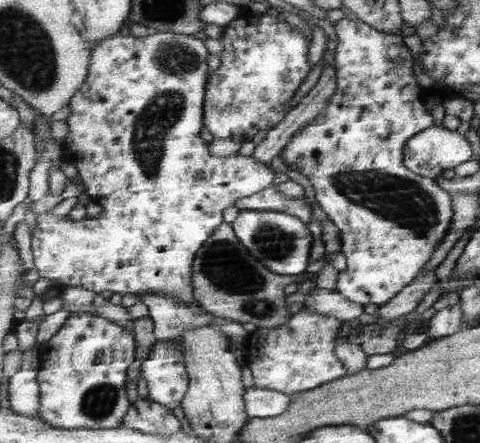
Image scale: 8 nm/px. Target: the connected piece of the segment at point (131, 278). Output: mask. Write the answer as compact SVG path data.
M121 32L101 40L96 45L91 56L89 75L83 82L82 88L73 96L70 104L70 115L68 122L69 132L64 139L63 160L72 164L82 178L84 190L92 201L102 205L104 209L96 218L85 218L81 225L72 225L71 218L55 215L52 213L34 214L35 229L33 229L33 256L35 266L41 278L46 278L65 287L78 286L95 294L110 291L112 293L125 295L131 294L142 297L148 293L158 296L171 296L183 300L192 309L201 308L194 294L192 286L192 268L195 264L196 254L203 248L216 229L225 221L224 211L237 204L237 200L258 194L272 186L272 177L276 178L276 172L268 164L256 160L253 153L243 156L239 153L227 157L214 157L208 150L208 141L200 138L200 130L204 128L204 103L207 95L207 80L210 66L208 66L208 51L204 38L199 35L176 34L175 32L151 33L146 38L124 35Z

